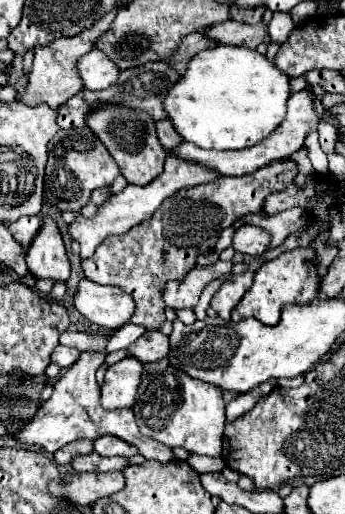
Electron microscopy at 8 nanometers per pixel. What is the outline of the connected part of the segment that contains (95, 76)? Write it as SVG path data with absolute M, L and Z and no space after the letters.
M90 50L78 60L78 76L86 90L102 90L116 82L118 68L100 50Z

